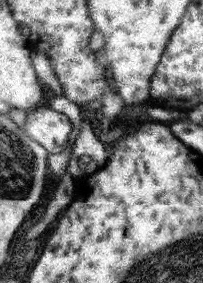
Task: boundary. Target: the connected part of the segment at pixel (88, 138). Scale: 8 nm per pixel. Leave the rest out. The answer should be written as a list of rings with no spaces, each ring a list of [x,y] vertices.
[[[83,116],[83,124],[81,125],[81,133],[73,142],[71,148],[70,160],[67,170],[71,173],[74,182],[75,178],[82,174],[79,170],[79,160],[81,156],[90,156],[91,159],[97,162],[97,166],[101,168],[107,161],[107,151],[103,143],[95,136],[95,131],[91,127],[89,119]]]

